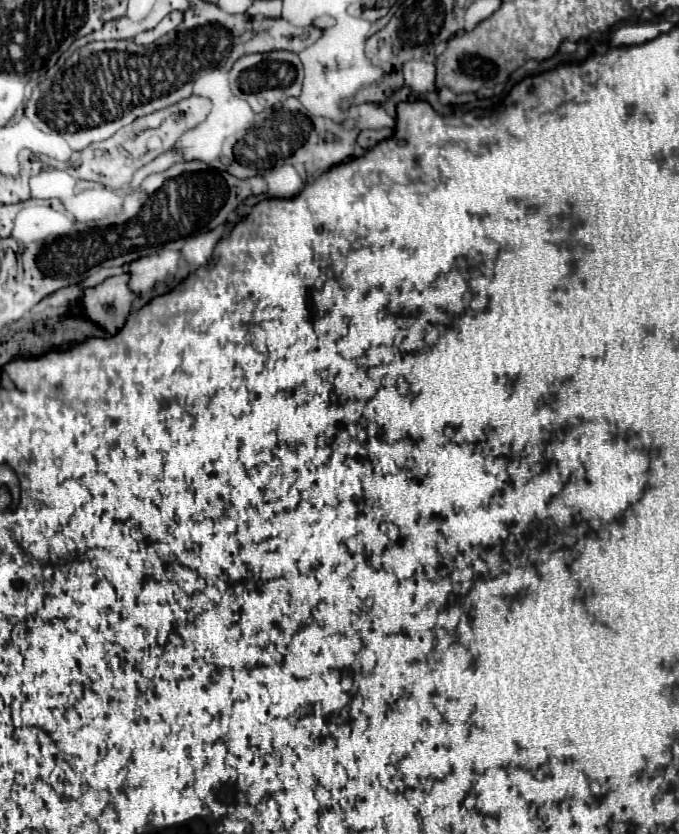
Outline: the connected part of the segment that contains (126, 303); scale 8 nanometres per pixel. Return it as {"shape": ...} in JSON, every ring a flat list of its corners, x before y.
{"shape":[[130,273,108,277,96,287,84,289,82,297,74,305,82,317,102,327,110,335,118,333,126,319,134,301,134,293,128,289]]}

